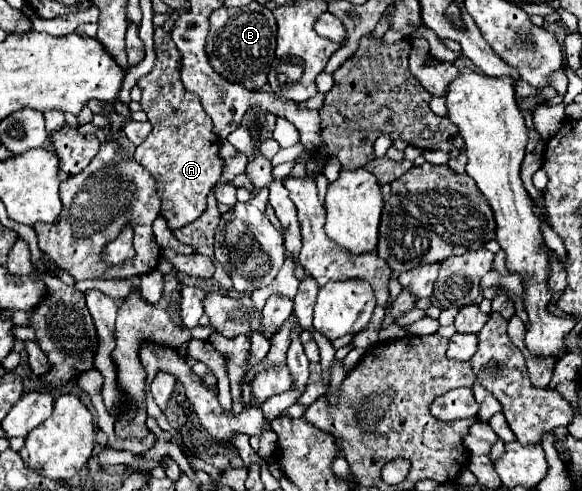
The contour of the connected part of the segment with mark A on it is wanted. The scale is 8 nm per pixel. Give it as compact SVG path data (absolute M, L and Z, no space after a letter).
M163 26L155 28L153 34L153 42L155 42L155 52L157 52L157 60L153 70L139 78L137 86L143 92L141 98L141 108L147 114L149 122L153 124L151 134L147 136L147 140L137 146L135 150L135 160L155 178L157 182L157 194L161 198L161 216L167 220L169 228L183 228L191 222L195 222L207 208L207 194L211 192L213 184L221 178L221 156L219 156L219 148L221 148L221 138L215 134L213 126L211 126L211 118L207 118L199 98L195 98L195 94L187 92L181 84L181 54L175 46L175 42L171 40L171 32L165 32Z

